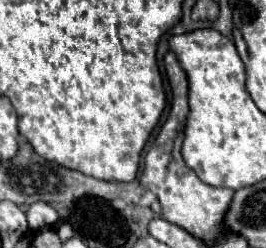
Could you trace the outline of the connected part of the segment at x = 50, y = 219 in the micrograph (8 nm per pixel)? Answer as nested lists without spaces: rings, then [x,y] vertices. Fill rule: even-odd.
[[[39,201],[39,203],[33,203],[27,209],[27,221],[29,221],[29,229],[31,231],[37,231],[37,229],[47,227],[47,225],[53,225],[57,219],[59,219],[57,211],[47,203]]]

